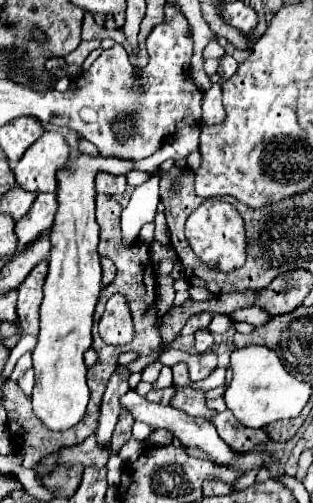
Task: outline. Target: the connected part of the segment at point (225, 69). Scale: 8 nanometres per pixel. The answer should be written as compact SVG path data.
M223 55L223 57L221 57L219 75L221 75L221 79L223 79L223 81L231 79L231 77L237 73L237 69L239 69L239 63L237 63L233 57L227 57L227 55Z

